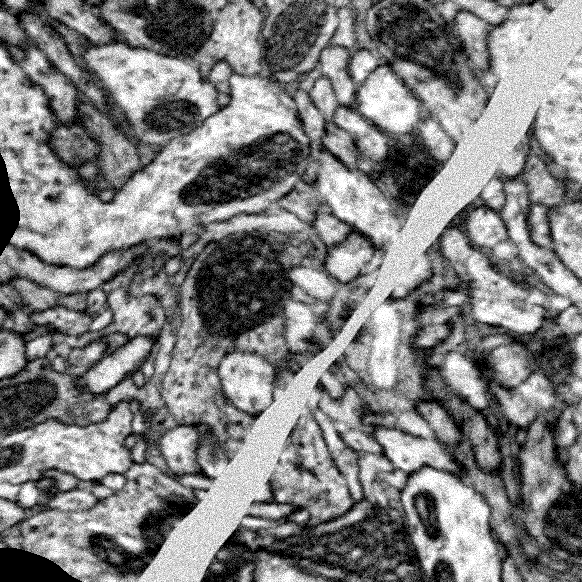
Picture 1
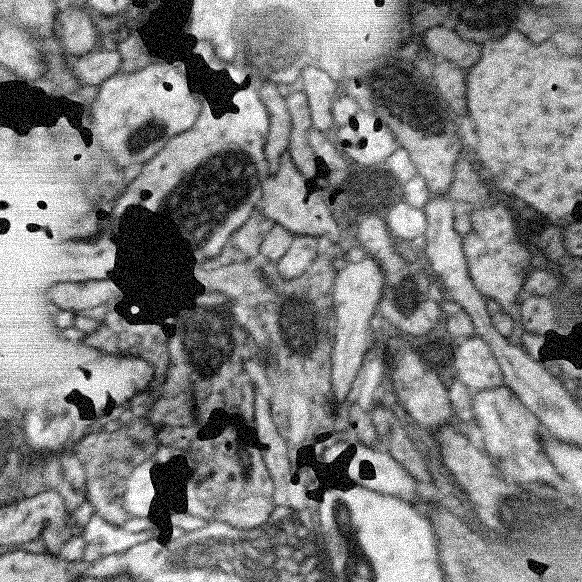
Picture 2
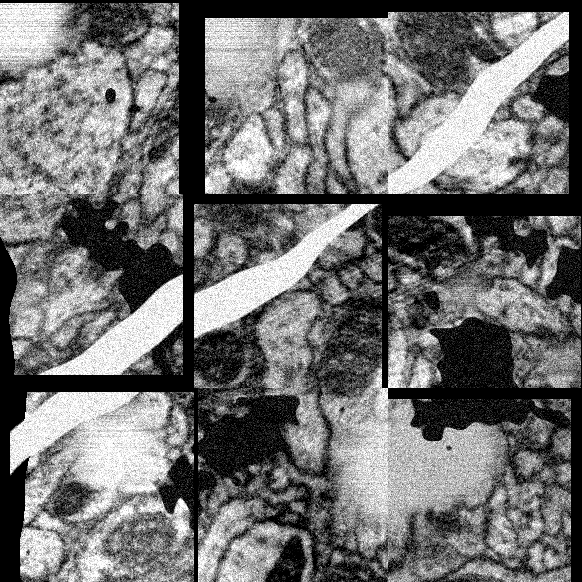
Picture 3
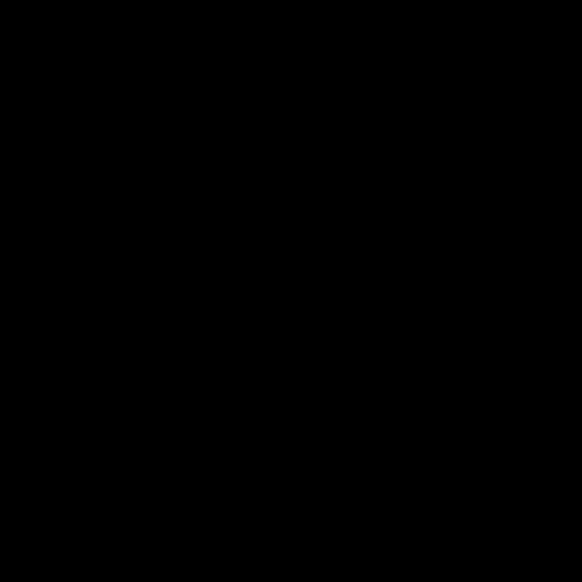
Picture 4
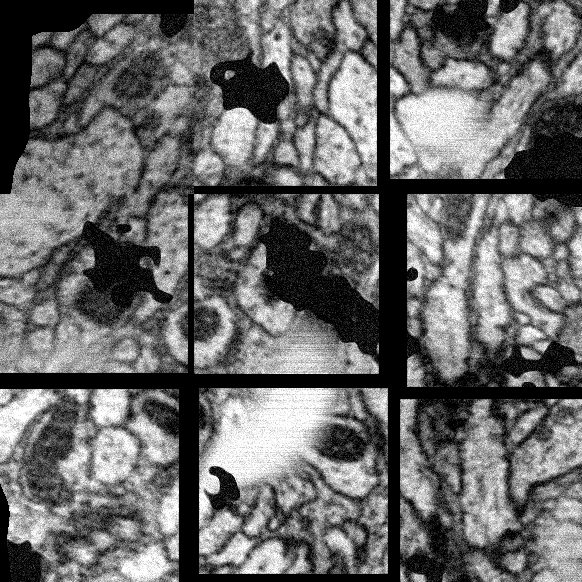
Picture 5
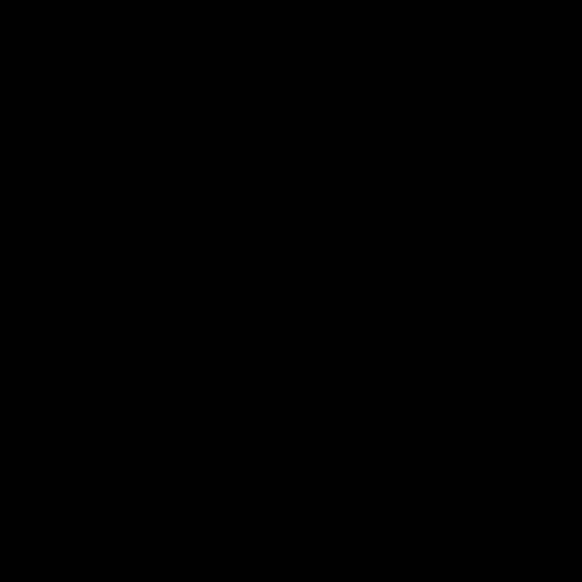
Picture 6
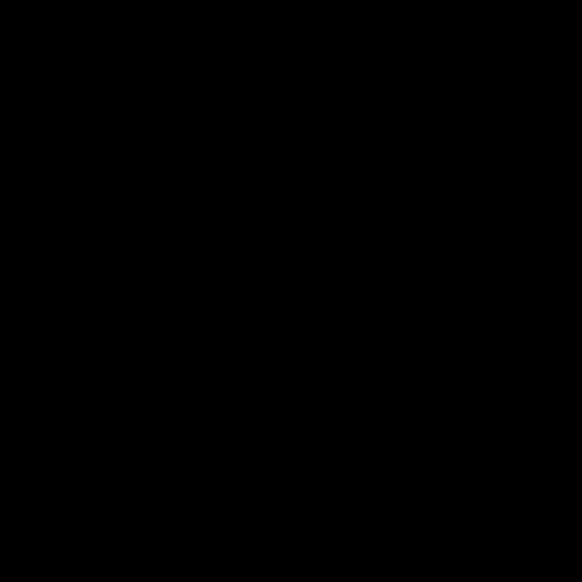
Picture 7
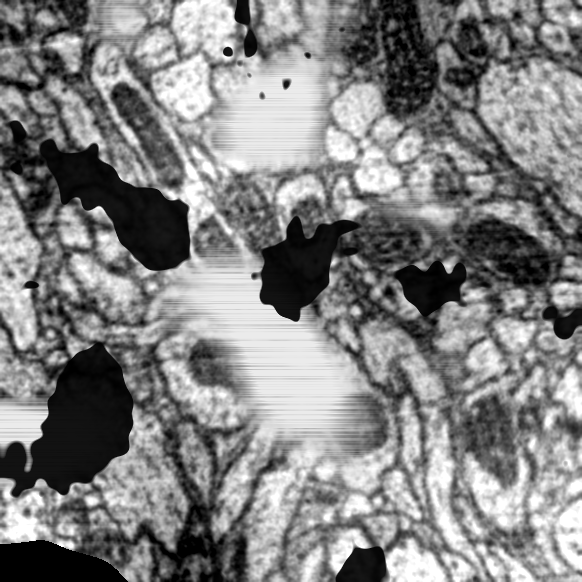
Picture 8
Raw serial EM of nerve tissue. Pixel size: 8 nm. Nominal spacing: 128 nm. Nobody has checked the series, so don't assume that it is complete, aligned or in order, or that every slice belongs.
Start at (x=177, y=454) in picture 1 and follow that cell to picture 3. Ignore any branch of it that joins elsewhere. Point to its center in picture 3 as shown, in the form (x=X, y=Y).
(x=502, y=537)

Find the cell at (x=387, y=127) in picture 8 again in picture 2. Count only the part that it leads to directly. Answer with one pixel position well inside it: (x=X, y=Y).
(x=399, y=164)

